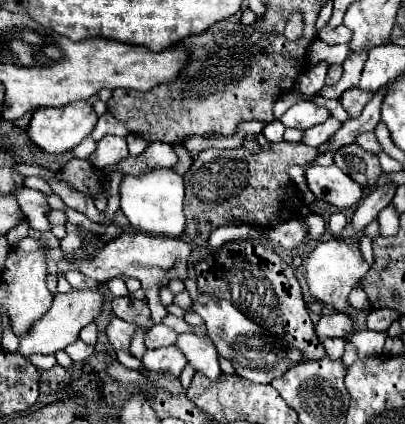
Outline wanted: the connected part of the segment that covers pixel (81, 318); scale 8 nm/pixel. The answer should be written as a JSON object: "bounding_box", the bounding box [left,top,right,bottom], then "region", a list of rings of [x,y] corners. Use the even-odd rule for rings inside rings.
{"bounding_box":[17,287,103,357],"region":[[[99,287],[99,291],[93,289],[83,289],[83,291],[69,291],[69,293],[59,293],[53,299],[51,309],[31,325],[31,329],[19,337],[19,349],[17,353],[23,357],[29,355],[53,355],[59,349],[65,349],[69,343],[73,343],[79,337],[79,331],[93,323],[95,317],[101,313],[101,305],[103,305],[103,287]]]}

